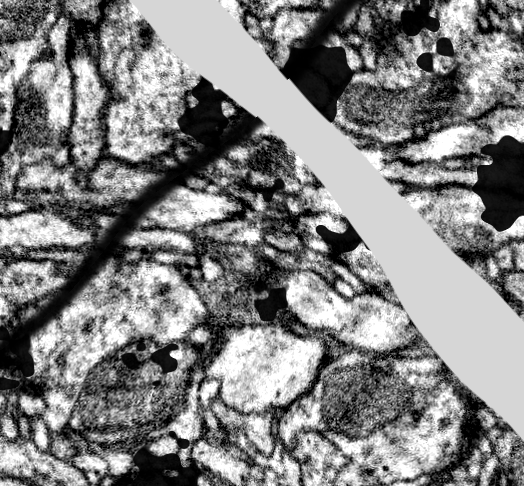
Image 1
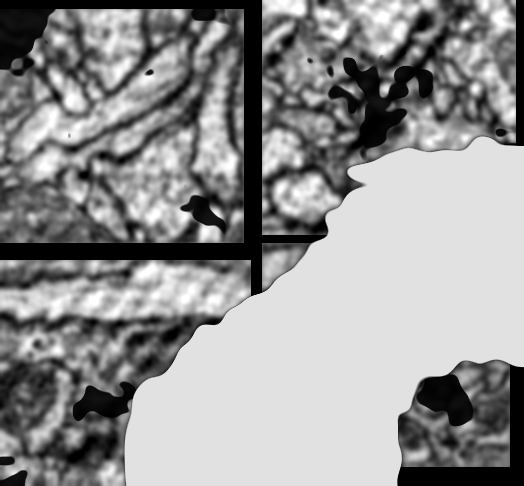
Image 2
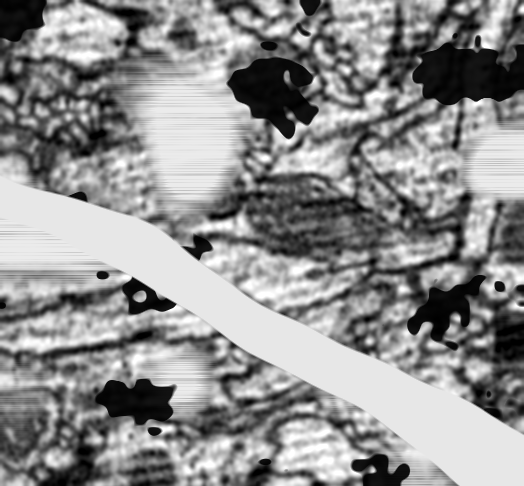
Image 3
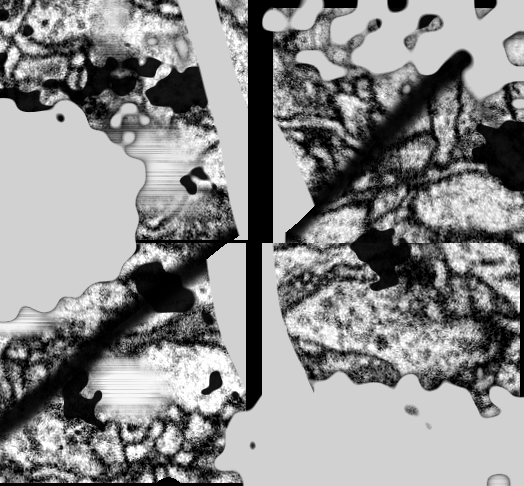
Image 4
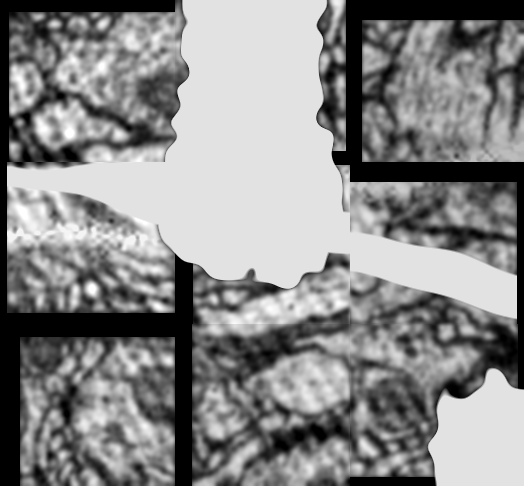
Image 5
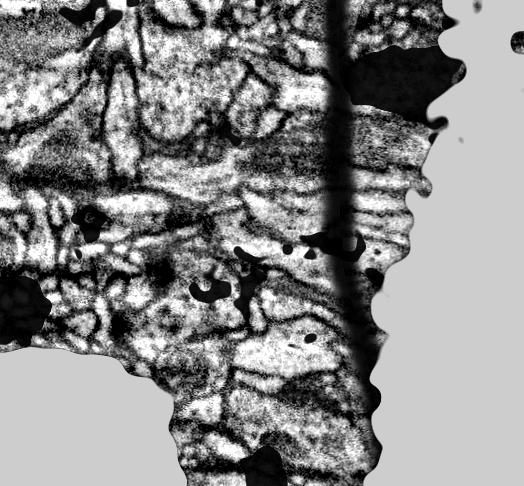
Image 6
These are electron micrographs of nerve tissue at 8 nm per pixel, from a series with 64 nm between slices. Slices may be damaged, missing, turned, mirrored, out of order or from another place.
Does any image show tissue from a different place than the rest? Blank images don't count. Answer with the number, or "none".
none

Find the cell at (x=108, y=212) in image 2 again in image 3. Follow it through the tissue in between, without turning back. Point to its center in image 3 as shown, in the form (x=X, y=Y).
(x=374, y=196)

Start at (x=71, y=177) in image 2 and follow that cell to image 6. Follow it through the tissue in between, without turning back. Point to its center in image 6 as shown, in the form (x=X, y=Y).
(x=270, y=120)

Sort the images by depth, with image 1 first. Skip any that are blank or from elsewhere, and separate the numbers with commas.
1, 4, 5, 6, 3, 2

